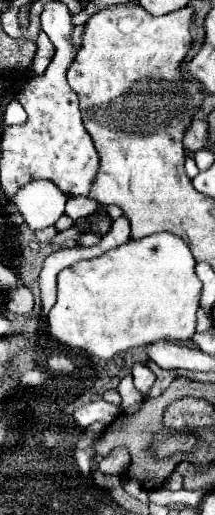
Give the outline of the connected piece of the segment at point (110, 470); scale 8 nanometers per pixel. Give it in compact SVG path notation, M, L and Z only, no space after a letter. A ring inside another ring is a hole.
M114 448L108 458L98 464L98 470L104 474L122 474L130 464L130 456L126 448Z

